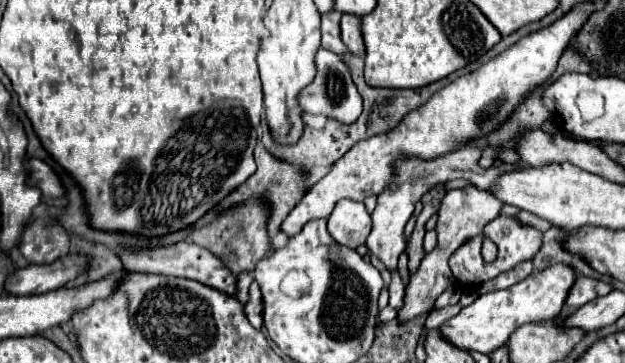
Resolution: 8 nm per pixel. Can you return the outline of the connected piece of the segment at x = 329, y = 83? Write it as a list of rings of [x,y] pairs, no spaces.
[[[318,49],[316,65],[318,65],[318,73],[316,73],[314,81],[298,97],[300,107],[306,113],[326,115],[326,117],[336,119],[336,121],[342,121],[342,123],[354,121],[362,113],[362,97],[358,97],[356,85],[352,83],[350,71],[348,71],[346,63],[342,61],[342,57],[338,57],[336,53],[332,53],[328,49]]]

